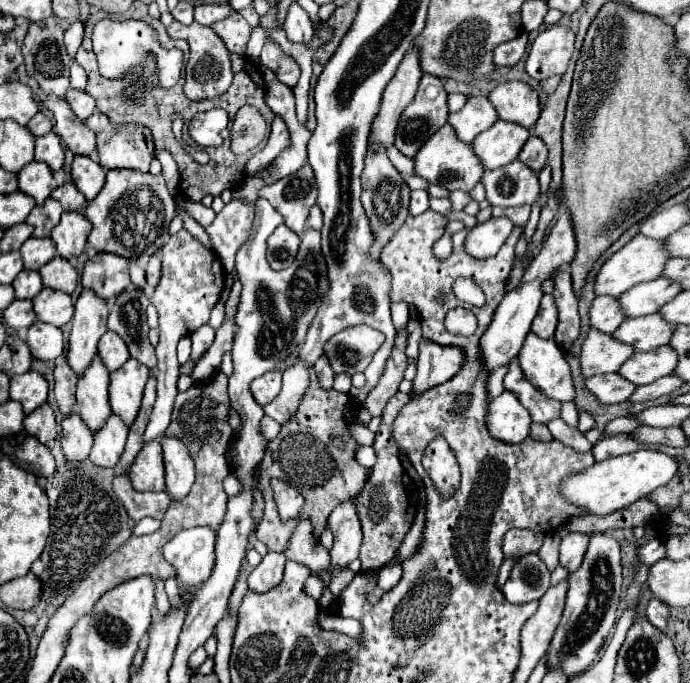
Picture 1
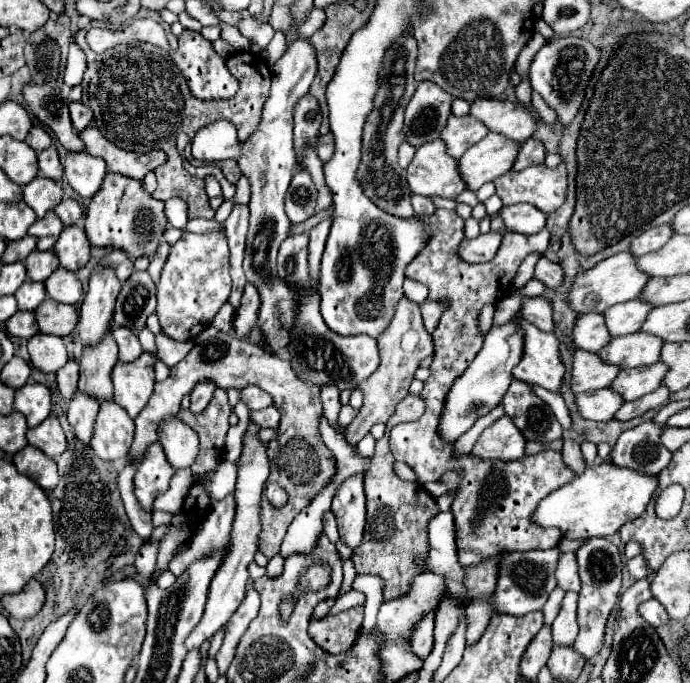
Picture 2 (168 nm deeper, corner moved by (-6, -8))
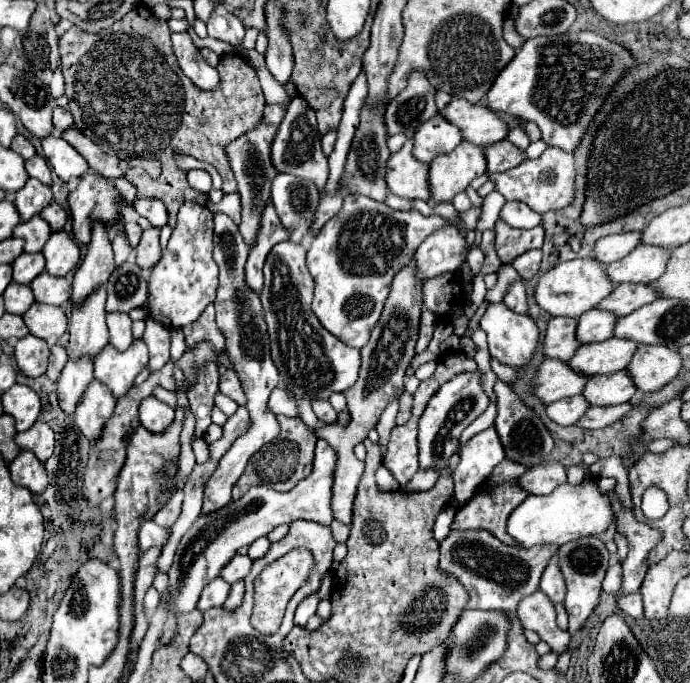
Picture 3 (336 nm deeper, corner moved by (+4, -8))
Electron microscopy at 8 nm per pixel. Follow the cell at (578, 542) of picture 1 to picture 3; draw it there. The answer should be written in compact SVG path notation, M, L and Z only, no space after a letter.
M549 563L543 577L541 577L541 585L539 589L553 601L553 603L561 603L565 599L567 593L567 585L563 579L563 573L559 569L557 563Z

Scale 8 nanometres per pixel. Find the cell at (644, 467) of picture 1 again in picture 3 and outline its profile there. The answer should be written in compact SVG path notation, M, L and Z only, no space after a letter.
M585 477L579 485L561 483L555 491L549 495L529 495L521 507L517 507L509 521L507 531L509 535L525 549L533 545L565 545L569 541L599 535L603 533L611 523L615 521L613 503L607 497L607 493L599 491L597 479Z

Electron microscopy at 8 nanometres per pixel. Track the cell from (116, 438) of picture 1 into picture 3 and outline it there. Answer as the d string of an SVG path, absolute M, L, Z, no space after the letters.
M93 381L85 391L81 405L77 405L75 425L89 441L95 443L101 439L105 423L107 419L111 419L113 411L115 411L113 395L109 393L109 389L105 389L105 385Z

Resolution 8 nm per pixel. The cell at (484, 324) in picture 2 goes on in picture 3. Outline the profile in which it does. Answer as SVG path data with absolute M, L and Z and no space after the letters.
M475 246L469 252L468 257L467 257L467 263L468 263L469 267L471 268L470 283L473 282L473 279L480 272L480 268L483 265L484 258L485 258L485 256L484 256L482 250L477 246Z

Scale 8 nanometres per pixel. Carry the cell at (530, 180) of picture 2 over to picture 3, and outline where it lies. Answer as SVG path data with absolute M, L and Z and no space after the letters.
M547 147L539 159L525 159L525 163L509 171L489 173L489 181L495 183L495 191L499 191L505 199L527 203L533 211L545 213L551 209L561 209L573 199L573 161L575 159L571 153L557 147Z

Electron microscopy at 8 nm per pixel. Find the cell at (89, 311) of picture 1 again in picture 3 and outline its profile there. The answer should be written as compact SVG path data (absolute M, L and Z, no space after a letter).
M95 223L89 251L73 277L73 305L83 305L91 293L95 293L103 283L107 283L113 269L115 263L111 241L105 227L101 223Z

